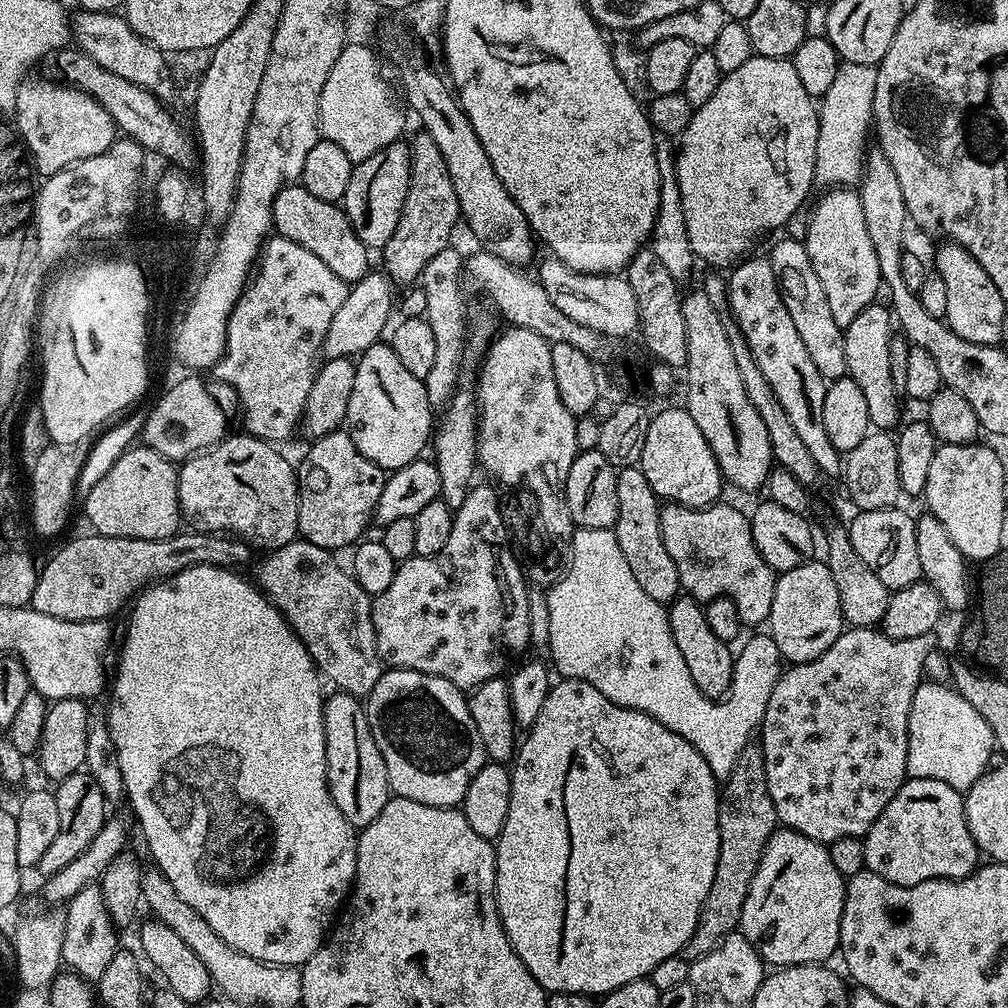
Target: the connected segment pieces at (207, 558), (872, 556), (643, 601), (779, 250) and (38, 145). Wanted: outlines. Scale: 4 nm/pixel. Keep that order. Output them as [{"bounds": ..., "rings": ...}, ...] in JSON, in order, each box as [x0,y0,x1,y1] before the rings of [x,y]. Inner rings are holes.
[{"bounds":[31,531,254,622],"rings":[[[177,531],[169,540],[99,534],[80,536],[62,545],[53,554],[52,561],[45,568],[43,565],[36,579],[31,607],[42,614],[50,614],[50,618],[62,618],[66,622],[108,620],[124,603],[127,605],[133,598],[139,597],[161,578],[199,566],[236,570],[239,564],[253,563],[254,548],[247,540],[218,532],[184,531]]]},{"bounds":[848,506,922,590],"rings":[[[895,506],[886,509],[857,511],[856,517],[848,524],[850,542],[854,542],[854,550],[858,553],[858,558],[862,558],[862,562],[866,562],[866,566],[870,566],[870,570],[874,570],[874,574],[878,574],[882,586],[886,586],[890,590],[908,587],[921,579],[922,562],[918,562],[917,517],[903,512],[901,508]]]},{"bounds":[546,528,774,777],"rings":[[[577,528],[572,535],[571,552],[572,561],[567,561],[564,575],[546,592],[550,606],[550,660],[554,668],[556,663],[561,677],[590,682],[590,686],[602,690],[610,702],[650,714],[650,718],[662,722],[666,730],[682,734],[682,738],[706,758],[706,766],[710,766],[716,777],[728,777],[738,762],[738,754],[742,754],[763,724],[774,685],[730,682],[727,696],[721,699],[712,700],[702,694],[702,690],[694,686],[694,678],[690,678],[690,670],[682,659],[682,650],[678,650],[674,642],[674,634],[670,634],[668,608],[654,602],[654,598],[638,586],[638,578],[634,578],[626,554],[622,554],[622,546],[618,546],[615,531],[610,528]]]},{"bounds":[770,239,848,382],"rings":[[[787,239],[778,241],[770,253],[772,269],[782,293],[782,302],[786,302],[786,310],[790,310],[790,319],[802,337],[810,359],[814,361],[814,366],[818,366],[818,374],[822,374],[828,382],[840,380],[848,375],[843,331],[830,314],[826,290],[822,290],[822,282],[818,282],[818,274],[814,274],[808,251],[799,239]]]},{"bounds":[14,78,118,178],"rings":[[[28,78],[16,91],[14,123],[28,147],[35,171],[44,178],[80,160],[94,158],[94,154],[102,154],[118,136],[115,122],[93,96],[67,82],[59,83]]]}]

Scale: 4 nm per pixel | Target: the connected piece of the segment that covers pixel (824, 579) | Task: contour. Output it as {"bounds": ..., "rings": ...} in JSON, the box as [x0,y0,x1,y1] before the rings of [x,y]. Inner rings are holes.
{"bounds":[770,562,846,664],"rings":[[[809,562],[777,575],[771,624],[770,635],[783,659],[792,664],[810,662],[834,646],[846,625],[838,602],[838,586],[834,586],[834,578],[830,578],[827,564]]]}

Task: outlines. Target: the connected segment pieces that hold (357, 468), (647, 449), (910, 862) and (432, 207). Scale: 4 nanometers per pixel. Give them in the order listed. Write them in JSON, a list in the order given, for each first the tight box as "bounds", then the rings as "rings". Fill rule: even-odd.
[{"bounds":[296,430,385,550],"rings":[[[337,430],[325,436],[315,437],[311,441],[308,453],[301,458],[296,468],[296,481],[300,487],[300,509],[298,510],[299,535],[314,546],[322,546],[329,550],[336,548],[351,549],[365,535],[368,523],[373,523],[378,506],[378,498],[382,498],[385,469],[379,468],[366,454],[358,450],[352,441],[352,433],[348,430]]]},{"bounds":[638,407,722,508],"rings":[[[687,407],[664,408],[652,416],[638,467],[642,474],[646,474],[646,482],[650,482],[654,494],[661,501],[687,508],[706,508],[721,499],[722,477],[714,450],[710,450],[707,438],[702,430],[698,430],[698,422],[690,418]]]},{"bounds":[862,778,982,886],"rings":[[[934,778],[905,779],[898,794],[890,798],[886,810],[878,814],[862,839],[865,869],[886,878],[888,884],[898,886],[914,886],[923,880],[960,880],[976,871],[982,860],[982,853],[970,834],[970,826],[966,826],[962,793]]]},{"bounds":[382,134,462,286],"rings":[[[418,134],[410,140],[412,150],[412,173],[408,183],[406,202],[402,206],[402,218],[398,226],[382,249],[384,256],[383,271],[391,276],[397,285],[412,286],[420,279],[426,262],[434,258],[443,248],[449,247],[452,231],[462,217],[458,206],[458,194],[454,194],[454,182],[450,182],[450,170],[446,170],[446,161],[442,150],[434,143],[434,138]]]}]

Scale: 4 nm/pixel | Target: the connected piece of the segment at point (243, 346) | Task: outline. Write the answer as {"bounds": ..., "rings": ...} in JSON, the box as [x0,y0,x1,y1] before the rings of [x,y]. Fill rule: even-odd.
{"bounds":[214,235,349,442],"rings":[[[269,235],[260,250],[260,259],[250,283],[244,289],[239,302],[228,319],[226,346],[222,358],[214,365],[216,376],[228,388],[240,395],[240,408],[244,411],[243,431],[259,440],[280,442],[288,440],[304,419],[304,408],[310,398],[312,380],[318,373],[318,359],[321,355],[326,332],[342,302],[346,302],[349,285],[345,284],[322,258],[310,254],[306,246],[290,242],[285,236]]]}

